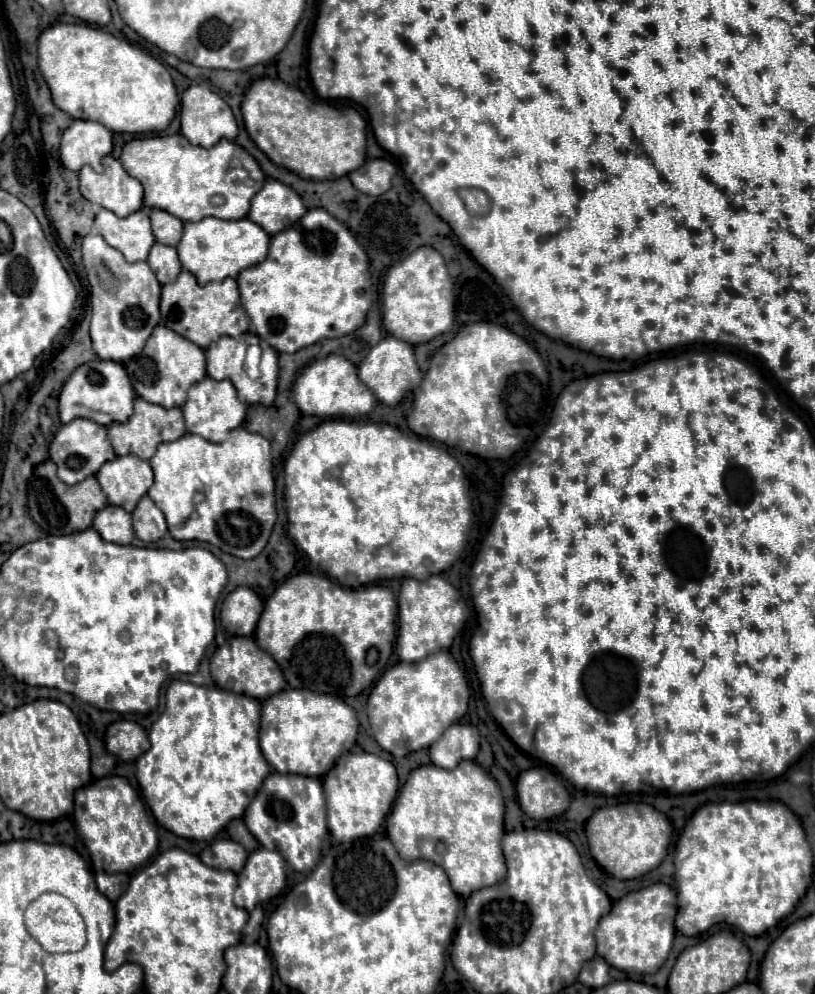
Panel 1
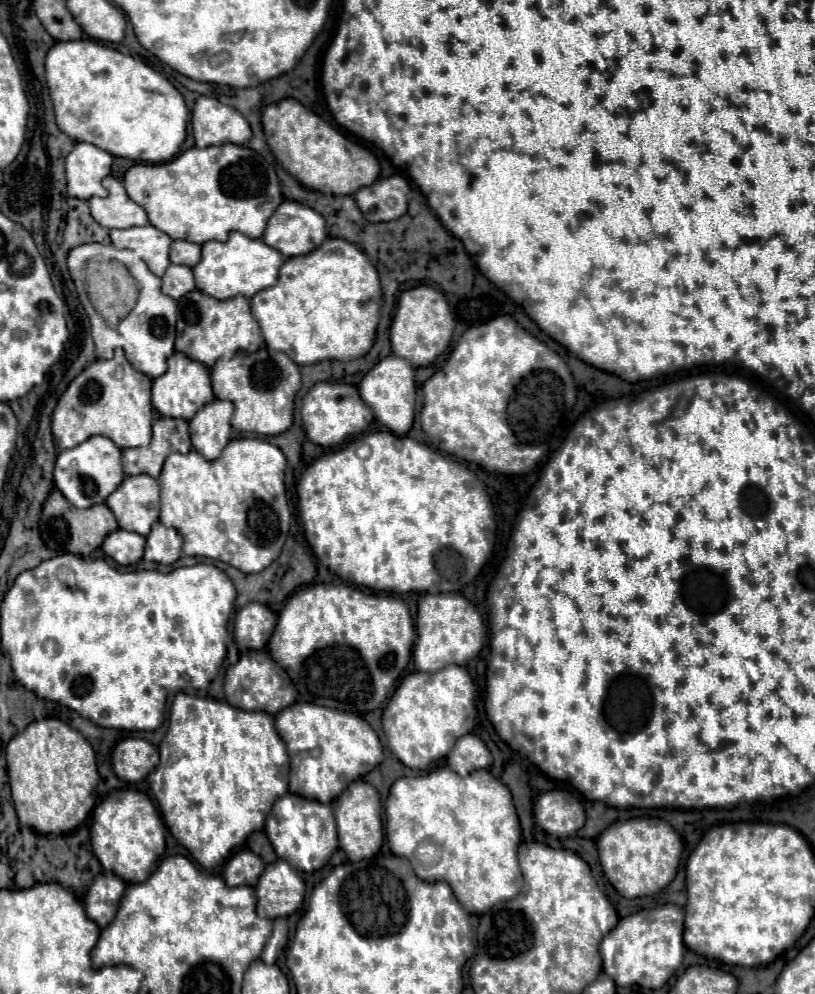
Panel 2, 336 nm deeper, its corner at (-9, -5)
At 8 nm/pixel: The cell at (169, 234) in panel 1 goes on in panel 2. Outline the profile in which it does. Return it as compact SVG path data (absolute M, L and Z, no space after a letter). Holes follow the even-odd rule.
M173 240L171 244L171 262L173 264L185 264L195 266L201 258L201 246L187 242L187 240Z

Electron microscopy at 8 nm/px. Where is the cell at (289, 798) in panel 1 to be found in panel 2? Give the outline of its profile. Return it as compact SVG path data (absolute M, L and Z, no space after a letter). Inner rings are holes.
M285 794L283 798L277 798L269 812L269 818L265 820L265 832L277 856L299 872L315 872L323 868L329 862L331 854L337 850L337 828L331 806L301 798L297 794Z

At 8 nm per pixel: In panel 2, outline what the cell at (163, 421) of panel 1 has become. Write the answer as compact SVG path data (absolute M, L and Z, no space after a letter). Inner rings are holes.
M157 418L149 446L125 448L123 470L125 474L149 474L159 478L163 462L169 452L189 452L191 438L189 426L183 418Z

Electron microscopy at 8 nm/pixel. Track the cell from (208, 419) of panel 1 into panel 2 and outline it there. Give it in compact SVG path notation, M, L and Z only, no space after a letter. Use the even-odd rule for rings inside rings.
M213 400L203 406L193 420L189 420L189 434L193 448L207 460L219 458L231 440L233 404L229 400Z

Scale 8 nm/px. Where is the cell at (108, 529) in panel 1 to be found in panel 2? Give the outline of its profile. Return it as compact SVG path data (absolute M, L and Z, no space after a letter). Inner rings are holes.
M121 528L115 530L113 534L107 534L107 538L101 546L101 550L107 556L111 556L115 562L119 562L123 566L141 560L143 548L145 548L145 538L141 534L127 532Z

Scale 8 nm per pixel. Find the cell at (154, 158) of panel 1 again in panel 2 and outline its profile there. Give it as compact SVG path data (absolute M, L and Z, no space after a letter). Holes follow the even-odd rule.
M223 144L209 148L189 148L177 154L169 162L161 164L135 164L125 172L123 178L125 190L131 200L145 208L149 222L169 234L173 240L189 240L195 244L203 244L209 240L227 240L231 230L237 230L249 238L261 238L265 230L265 222L269 214L283 202L281 188L273 166L257 154L257 178L255 178L255 150L247 146Z

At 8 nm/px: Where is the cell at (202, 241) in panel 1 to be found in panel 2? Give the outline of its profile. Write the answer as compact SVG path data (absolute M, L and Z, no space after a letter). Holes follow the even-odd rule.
M231 232L225 242L211 240L203 244L201 260L197 266L193 266L193 274L197 288L217 300L227 300L237 294L251 298L259 290L265 290L277 282L283 262L285 258L281 256L281 252L265 246L261 238L249 238L241 232Z

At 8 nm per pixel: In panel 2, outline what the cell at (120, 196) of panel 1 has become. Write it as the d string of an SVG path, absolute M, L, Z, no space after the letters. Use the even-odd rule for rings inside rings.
M109 176L103 180L103 186L109 190L109 196L105 198L93 196L89 200L91 216L103 228L113 230L113 228L133 228L147 224L147 212L127 196L121 180Z

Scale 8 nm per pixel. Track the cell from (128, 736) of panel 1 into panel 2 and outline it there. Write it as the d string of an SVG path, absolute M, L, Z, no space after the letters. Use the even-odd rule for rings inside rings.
M125 738L113 750L113 770L127 782L143 780L159 764L159 750L143 738Z

